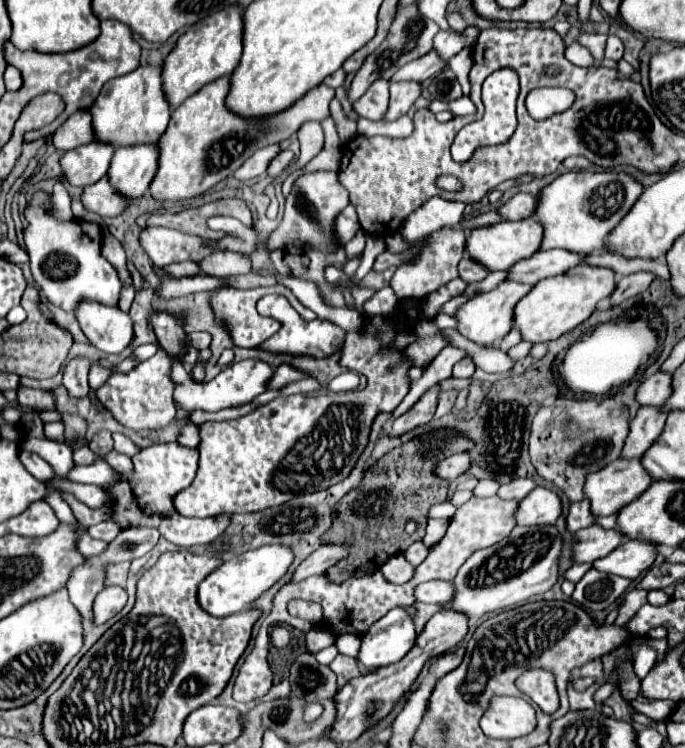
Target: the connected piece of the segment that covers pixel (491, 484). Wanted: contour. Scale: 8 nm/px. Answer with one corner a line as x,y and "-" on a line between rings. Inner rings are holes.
480,480
478,486
474,488
476,496
494,496
498,492
500,484
496,480

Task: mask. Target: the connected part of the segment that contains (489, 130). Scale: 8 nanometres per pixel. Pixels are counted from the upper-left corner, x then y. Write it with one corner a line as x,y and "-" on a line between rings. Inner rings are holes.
510,68
498,70
484,80
484,86
482,86
482,100
486,106
484,118
478,122
470,122
466,128
462,128
458,132
458,136
452,144
452,160
454,162
468,162
478,148
498,146
498,144
504,144
508,138
512,138
512,134
516,130
516,98
518,98
518,92
520,92
518,76

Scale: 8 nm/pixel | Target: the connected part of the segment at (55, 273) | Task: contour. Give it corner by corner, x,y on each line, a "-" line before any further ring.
44,190
34,192
28,200
24,218
28,222
24,228
24,242
34,280
54,306
74,312
82,298
90,298
106,306
118,304
122,284
114,266
100,254
102,230
96,224
84,220
56,220
52,216
52,196

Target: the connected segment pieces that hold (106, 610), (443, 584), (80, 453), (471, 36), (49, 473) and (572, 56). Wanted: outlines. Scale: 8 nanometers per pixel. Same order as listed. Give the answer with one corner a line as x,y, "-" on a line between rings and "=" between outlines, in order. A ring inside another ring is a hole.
106,586
94,600
94,626
104,624
106,620
110,620
112,616
116,616
124,606
126,606
126,590
120,586
=
432,580
424,582
416,588
416,600
428,602
428,604
448,604
454,598
454,586
446,580
=
80,448
74,452
74,466
88,466
96,462
96,454
90,448
=
466,28
462,32
456,30
446,30
446,32
438,32
434,38
434,50
442,56
442,58
450,58
454,54
458,54
464,46
474,46
476,38
480,36
478,28
=
22,450
22,452
20,452
20,460
22,460
24,468
26,468
32,476
36,476
40,482
48,484
50,480
56,478
54,468
52,468
46,460
42,460
38,454
32,454
32,452
28,452
28,450
=
576,42
566,48
564,56
566,56
572,64
578,64
578,66
594,66
594,64
596,64
596,60
592,58
592,54
590,54
584,46
578,46

